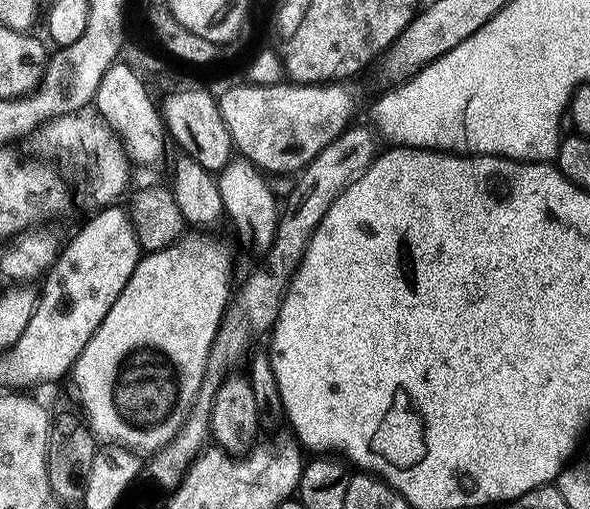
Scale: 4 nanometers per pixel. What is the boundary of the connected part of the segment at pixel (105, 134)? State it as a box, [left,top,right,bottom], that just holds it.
[31,110,130,206]

